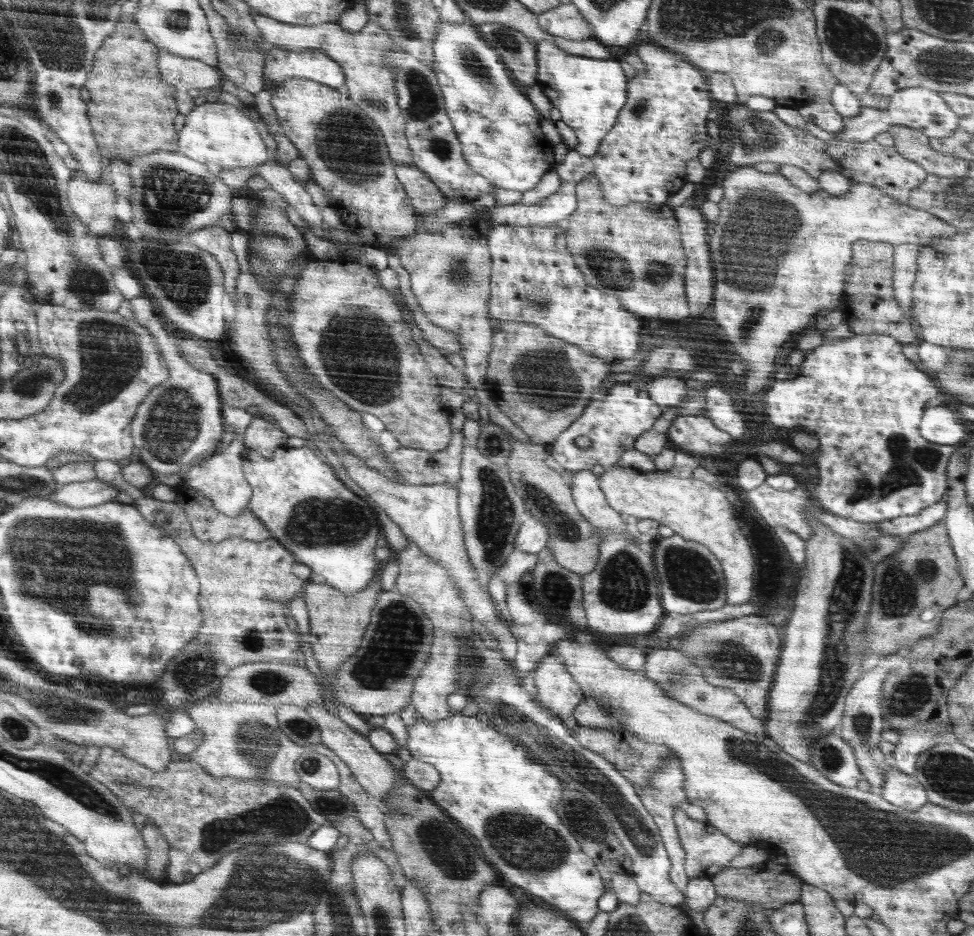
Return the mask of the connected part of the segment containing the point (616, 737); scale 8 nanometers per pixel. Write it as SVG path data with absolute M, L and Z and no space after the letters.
M580 725L576 734L576 739L582 745L608 757L622 773L622 776L628 777L633 783L641 801L644 802L645 809L656 822L662 841L665 842L665 849L668 850L669 859L672 861L672 871L669 873L669 877L672 878L673 884L684 893L690 880L685 872L685 850L680 840L680 834L677 832L675 815L678 808L687 806L690 800L684 789L686 776L680 756L677 756L676 752L671 752L669 748L665 747L665 744L652 744L649 741L641 740L641 737L636 736L633 732L626 732L621 728L604 729Z

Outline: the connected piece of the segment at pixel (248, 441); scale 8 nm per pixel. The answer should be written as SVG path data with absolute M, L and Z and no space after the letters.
M254 416L251 423L245 428L243 444L246 449L259 452L270 460L278 448L286 446L288 437L283 430L280 430L276 422L268 422Z

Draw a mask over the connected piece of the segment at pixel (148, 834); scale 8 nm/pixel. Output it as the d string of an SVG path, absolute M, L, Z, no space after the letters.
M152 820L147 822L143 834L150 850L148 876L155 881L165 882L168 880L171 864L170 842Z

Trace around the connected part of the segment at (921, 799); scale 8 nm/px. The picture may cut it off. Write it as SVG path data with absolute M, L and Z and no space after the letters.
M893 764L890 767L885 776L884 790L879 794L881 797L889 804L898 805L908 811L918 810L928 803L925 788L914 776L898 771Z

